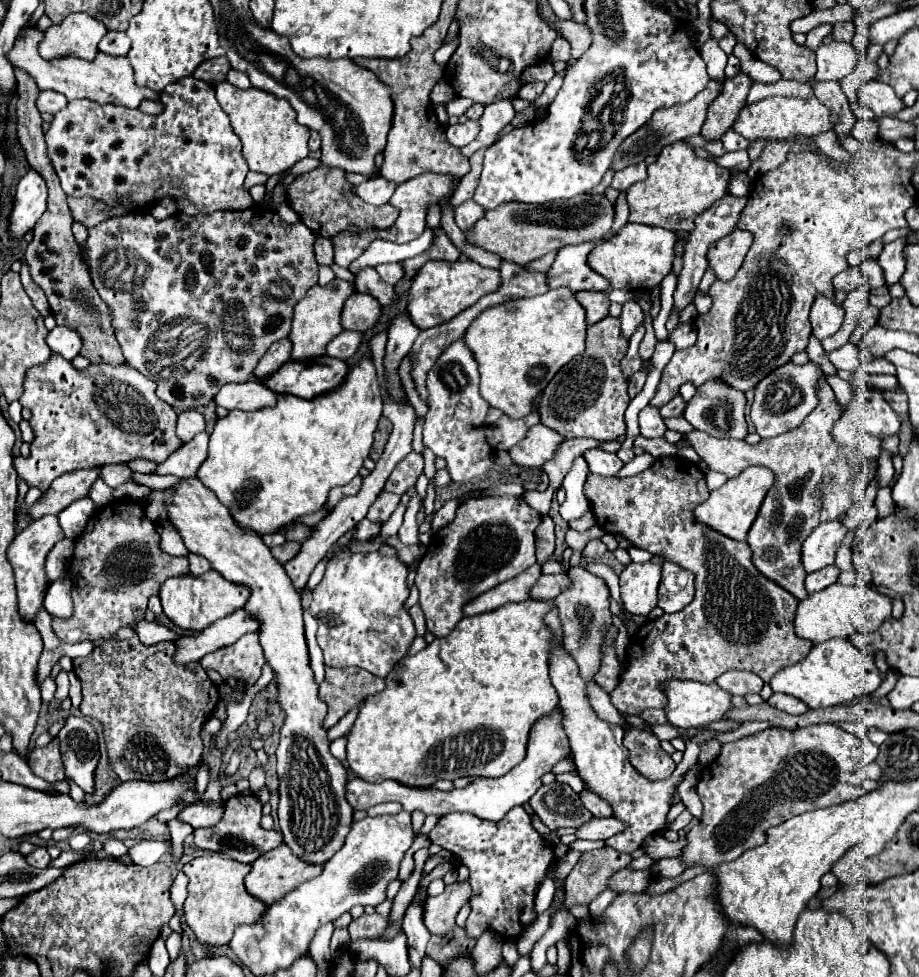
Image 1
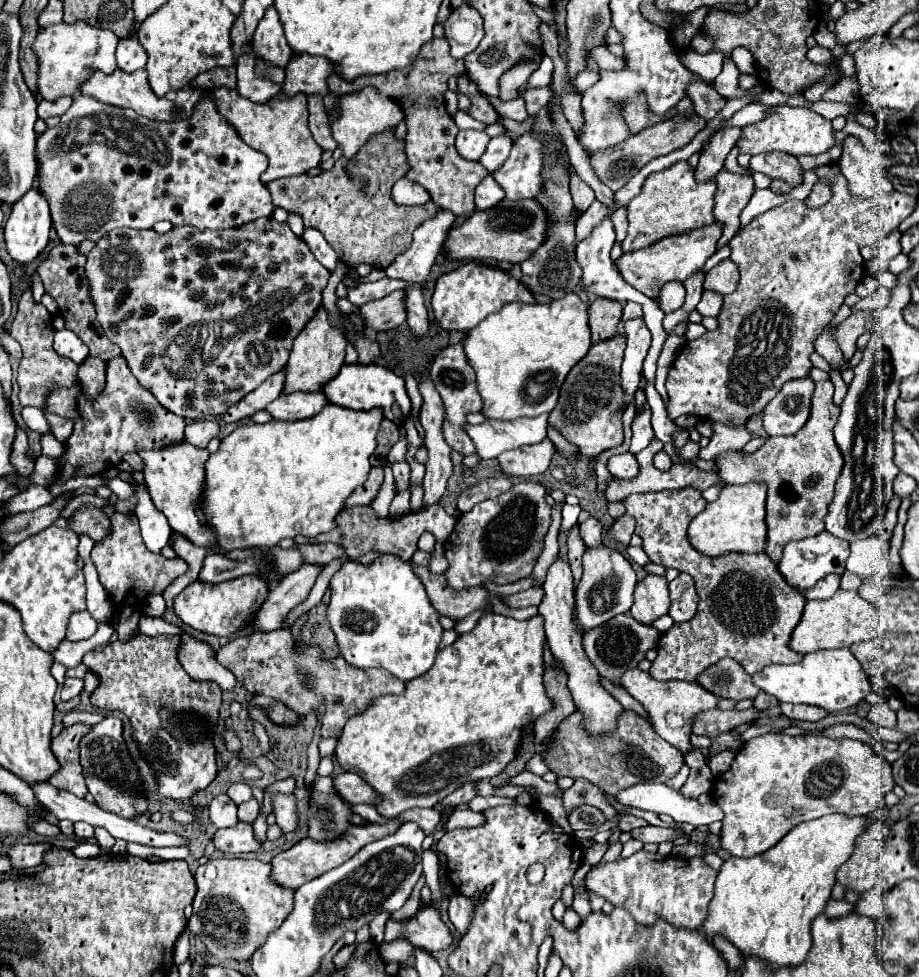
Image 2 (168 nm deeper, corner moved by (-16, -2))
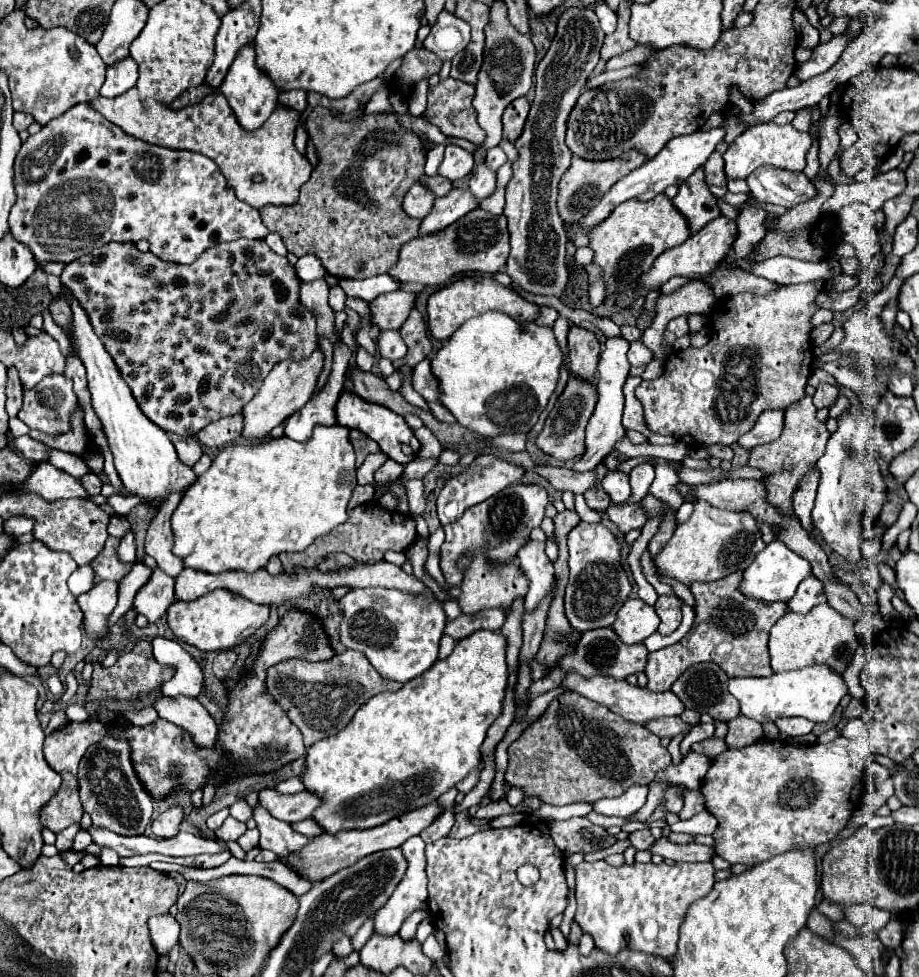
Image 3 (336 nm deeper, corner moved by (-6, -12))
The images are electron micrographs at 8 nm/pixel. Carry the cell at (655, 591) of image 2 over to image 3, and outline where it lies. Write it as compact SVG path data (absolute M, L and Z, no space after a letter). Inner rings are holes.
M628 598L622 604L612 628L616 630L622 642L636 644L644 642L650 634L654 634L658 624L660 618L652 606L648 606L640 598Z

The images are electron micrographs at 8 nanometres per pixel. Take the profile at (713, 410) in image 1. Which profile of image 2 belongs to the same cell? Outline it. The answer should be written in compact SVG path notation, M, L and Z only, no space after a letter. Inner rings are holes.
M714 424L714 436L710 438L710 444L700 450L698 458L714 460L716 454L724 454L724 452L730 452L730 450L740 450L750 438L752 436L746 430L746 426L738 426L736 430L732 430L730 426Z

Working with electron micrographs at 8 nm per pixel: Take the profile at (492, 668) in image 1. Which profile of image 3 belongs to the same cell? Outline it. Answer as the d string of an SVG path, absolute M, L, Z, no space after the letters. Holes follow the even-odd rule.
M478 630L458 640L448 658L436 660L428 672L406 682L398 692L372 696L366 704L362 704L362 708L358 708L346 728L308 748L308 770L302 782L308 790L324 798L324 804L312 814L324 832L334 834L344 828L374 828L400 814L418 810L436 802L440 794L454 788L480 766L480 746L488 728L502 714L508 688L506 646L506 636L490 630Z

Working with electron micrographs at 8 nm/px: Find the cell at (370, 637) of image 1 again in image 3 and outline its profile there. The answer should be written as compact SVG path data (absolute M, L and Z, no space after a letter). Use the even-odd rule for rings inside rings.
M354 588L338 600L338 606L342 612L340 642L348 650L362 652L368 662L378 670L378 674L382 674L386 680L406 684L412 678L424 674L436 662L438 642L446 626L446 614L440 604L400 590ZM378 618L386 620L386 626L390 628L378 628Z

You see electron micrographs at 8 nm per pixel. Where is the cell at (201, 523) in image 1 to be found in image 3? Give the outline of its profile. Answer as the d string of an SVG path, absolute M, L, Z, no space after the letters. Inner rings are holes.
M62 288L60 294L70 302L70 308L74 314L72 340L74 340L80 360L88 372L88 390L92 396L92 408L96 410L96 414L102 422L102 430L106 432L108 446L114 456L116 472L122 478L122 484L126 486L126 490L132 496L142 498L154 518L170 494L184 492L188 486L192 486L198 480L198 476L194 474L194 470L190 466L186 466L178 460L178 454L176 454L174 444L168 438L168 434L142 414L128 384L122 380L112 356L106 352L104 344L94 334L90 320L86 316L86 312L80 308L80 304L68 294L66 288Z

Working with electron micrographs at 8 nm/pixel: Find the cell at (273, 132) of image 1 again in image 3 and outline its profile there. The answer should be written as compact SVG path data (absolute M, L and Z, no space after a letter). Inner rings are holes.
M130 88L122 96L114 98L98 96L90 102L90 106L130 136L136 136L152 144L202 152L210 156L224 172L228 184L236 190L236 196L254 208L262 208L266 204L294 204L298 200L300 186L312 174L310 160L302 156L294 146L294 132L300 114L282 104L278 104L272 116L254 132L238 124L232 108L218 90L206 96L202 102L190 104L182 110L172 110L170 106L160 104L156 114L142 108L136 88ZM256 176L260 176L262 180L256 182Z

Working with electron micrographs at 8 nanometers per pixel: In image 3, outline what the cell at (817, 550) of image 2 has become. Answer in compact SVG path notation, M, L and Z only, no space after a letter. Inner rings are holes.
M772 542L768 544L756 558L754 562L744 570L744 580L740 584L740 590L748 596L748 598L760 598L764 602L788 602L798 584L808 578L812 574L810 562L802 556L798 556L796 552L790 552L790 548L786 548L786 544L782 542Z

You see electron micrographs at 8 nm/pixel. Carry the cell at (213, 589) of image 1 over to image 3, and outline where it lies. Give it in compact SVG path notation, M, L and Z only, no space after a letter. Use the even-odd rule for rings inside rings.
M214 590L192 602L174 602L168 608L168 626L178 640L198 650L228 650L252 636L270 614L270 606L254 604L230 590Z

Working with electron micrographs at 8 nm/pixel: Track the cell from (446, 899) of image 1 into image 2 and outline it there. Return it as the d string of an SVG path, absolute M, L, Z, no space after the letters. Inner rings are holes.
M432 906L420 910L410 920L402 920L402 922L388 920L386 930L384 930L384 942L394 942L400 938L408 940L414 948L426 950L430 954L444 950L454 942L438 910L434 910Z

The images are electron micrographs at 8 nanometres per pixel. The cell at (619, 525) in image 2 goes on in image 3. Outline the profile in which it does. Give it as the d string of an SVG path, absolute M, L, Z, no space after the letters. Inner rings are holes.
M640 502L624 506L624 508L614 508L610 506L608 510L610 520L616 524L616 528L620 530L620 534L628 534L634 528L642 528L646 524L646 514L640 508Z

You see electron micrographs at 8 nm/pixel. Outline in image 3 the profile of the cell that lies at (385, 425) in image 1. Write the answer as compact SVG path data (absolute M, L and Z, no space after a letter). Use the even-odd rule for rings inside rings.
M350 430L350 440L352 440L354 450L356 450L356 464L358 464L358 466L364 462L364 458L366 458L368 454L374 454L374 452L380 450L380 448L374 444L374 440L370 440L370 438L368 438L364 432L360 432L360 430Z

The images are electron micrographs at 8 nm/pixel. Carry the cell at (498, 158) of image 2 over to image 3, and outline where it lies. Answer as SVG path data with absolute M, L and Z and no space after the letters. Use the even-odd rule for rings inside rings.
M496 146L496 148L490 148L490 150L488 150L488 154L486 154L486 162L484 162L484 164L486 164L490 170L496 172L504 162L506 162L506 154L502 152L500 146Z

